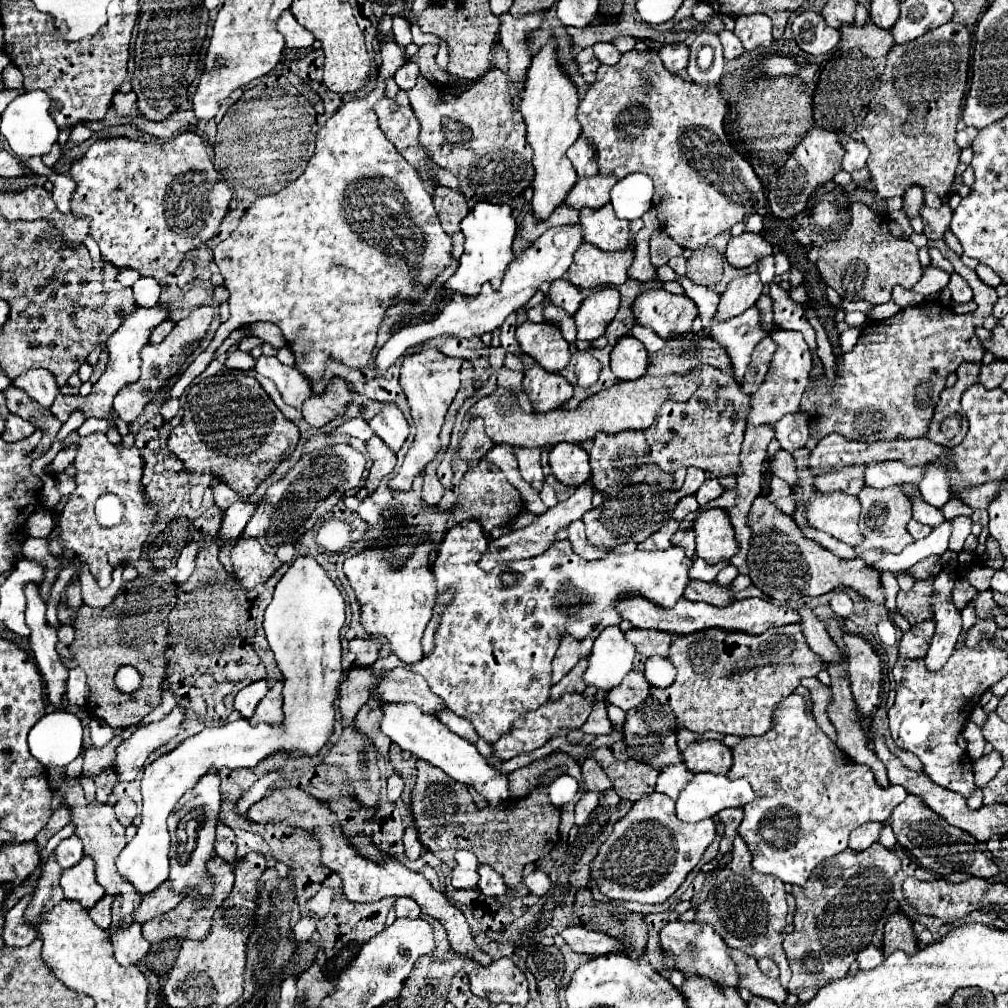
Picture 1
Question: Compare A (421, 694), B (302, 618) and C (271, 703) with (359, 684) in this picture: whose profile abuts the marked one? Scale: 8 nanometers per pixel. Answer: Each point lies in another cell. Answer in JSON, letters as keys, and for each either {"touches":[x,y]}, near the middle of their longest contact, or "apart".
{"A":{"touches":[375,688]},"B":{"touches":[340,688]},"C":"apart"}

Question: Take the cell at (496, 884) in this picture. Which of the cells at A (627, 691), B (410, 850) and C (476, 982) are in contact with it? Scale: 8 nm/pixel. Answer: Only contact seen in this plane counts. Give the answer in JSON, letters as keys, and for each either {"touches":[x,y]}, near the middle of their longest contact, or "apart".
{"A":"apart","B":"apart","C":"apart"}

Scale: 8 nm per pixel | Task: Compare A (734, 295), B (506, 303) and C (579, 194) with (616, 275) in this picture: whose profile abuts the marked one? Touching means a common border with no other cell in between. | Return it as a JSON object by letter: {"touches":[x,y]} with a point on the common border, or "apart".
{"A":"apart","B":{"touches":[572,258]},"C":"apart"}

